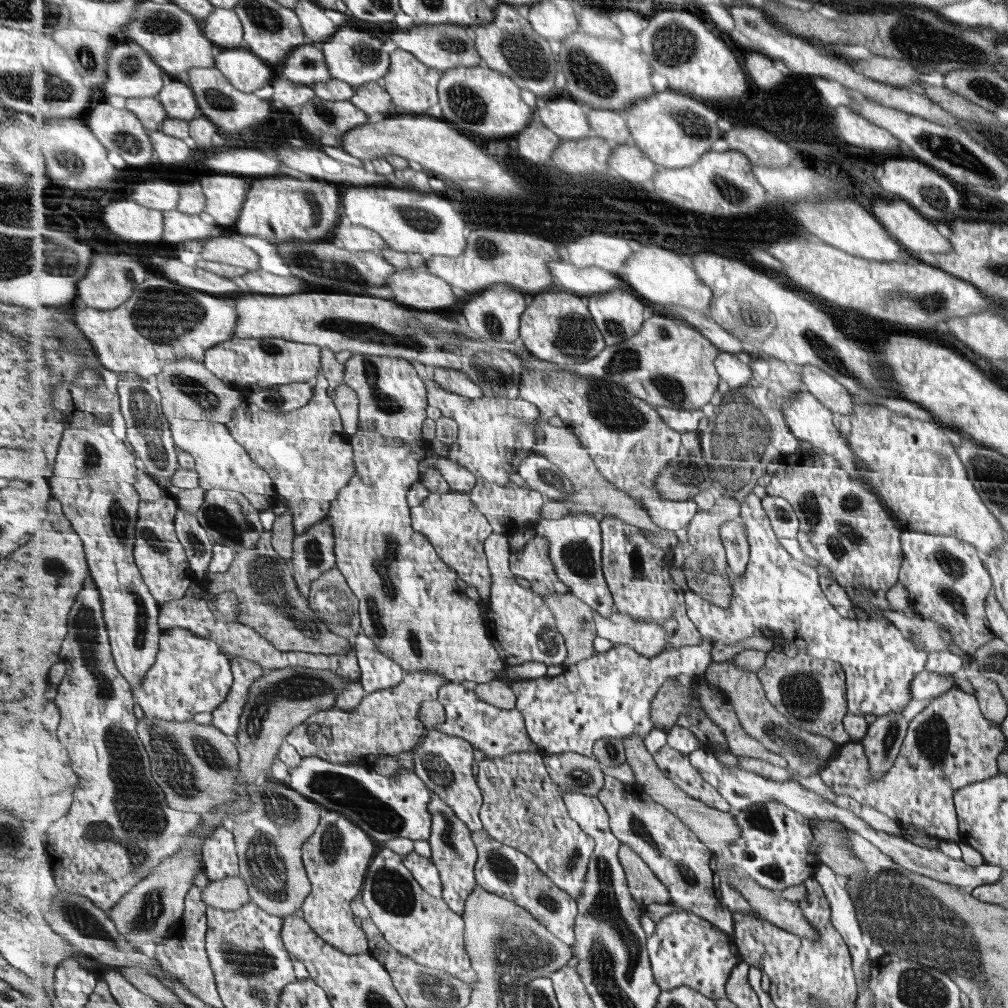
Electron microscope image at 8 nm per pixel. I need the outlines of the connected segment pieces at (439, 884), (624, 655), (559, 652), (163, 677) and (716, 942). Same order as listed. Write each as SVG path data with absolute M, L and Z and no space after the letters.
M414 851L411 854L403 855L402 858L413 876L429 894L443 897L443 880L441 880L440 870L433 864L432 858L419 856Z
M703 639L701 645L681 646L649 658L639 654L629 644L615 645L607 652L597 653L571 665L556 677L545 675L513 682L511 688L517 697L516 708L525 717L529 737L538 745L540 752L546 755L578 753L591 757L594 755L596 741L601 738L619 738L624 741L631 736L641 736L644 741L647 734L655 729L652 706L661 686L669 677L700 679L705 676L713 662L713 647L713 642Z
M493 533L485 541L489 568L492 571L492 592L486 628L493 646L507 665L519 666L525 662L543 662L546 666L563 666L568 657L568 648L556 623L556 615L545 598L534 594L515 582L516 574L511 570L511 546L503 534Z
M177 627L161 635L157 662L147 672L143 686L132 690L146 716L183 722L193 720L195 714L217 710L227 700L233 683L232 663L220 645L192 630Z
M687 910L673 911L656 923L655 932L648 938L648 948L652 970L662 991L689 986L713 1001L727 996L730 975L744 961L731 935Z

